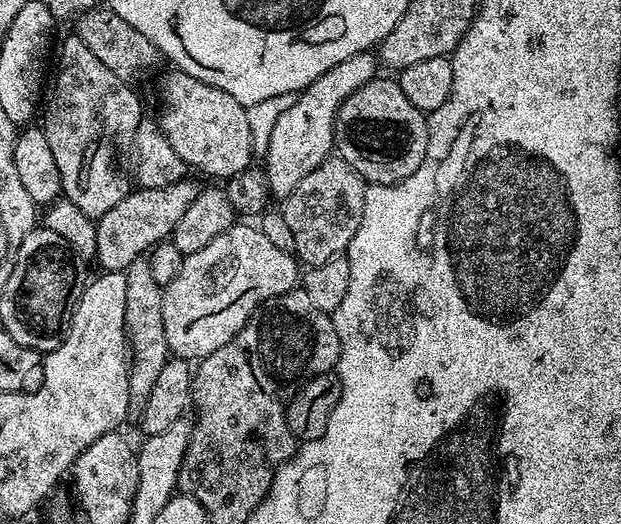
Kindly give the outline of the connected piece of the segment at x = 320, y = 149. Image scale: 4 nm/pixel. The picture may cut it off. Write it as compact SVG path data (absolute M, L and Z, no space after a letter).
M361 52L352 58L344 58L340 66L332 66L316 82L312 82L300 93L297 93L294 104L280 114L276 126L272 126L272 138L268 141L268 150L264 157L264 167L270 195L275 201L285 201L296 186L300 186L300 178L308 174L320 162L324 162L327 156L335 151L334 123L338 108L360 86L364 86L370 80L379 75L380 64L373 55Z

